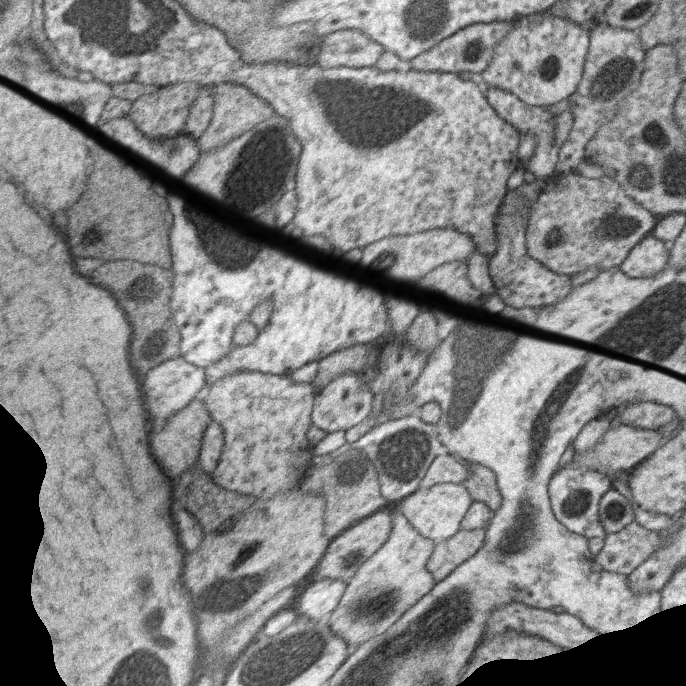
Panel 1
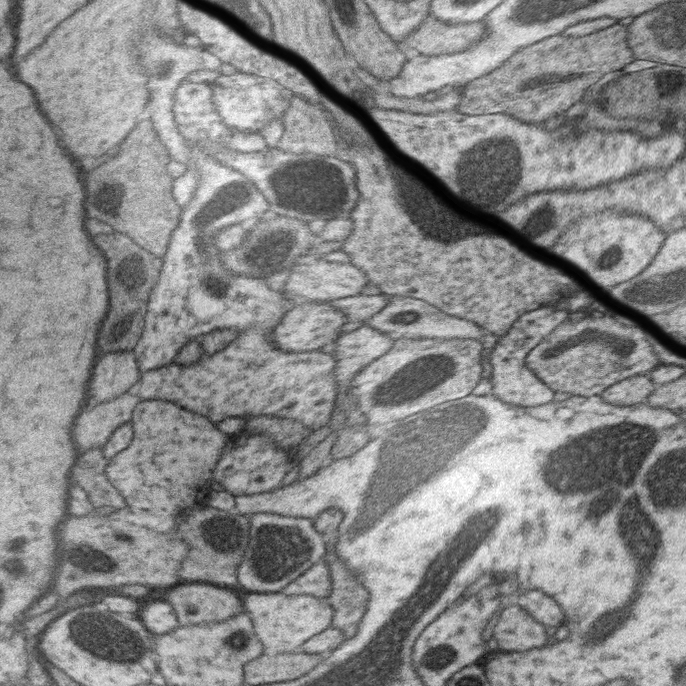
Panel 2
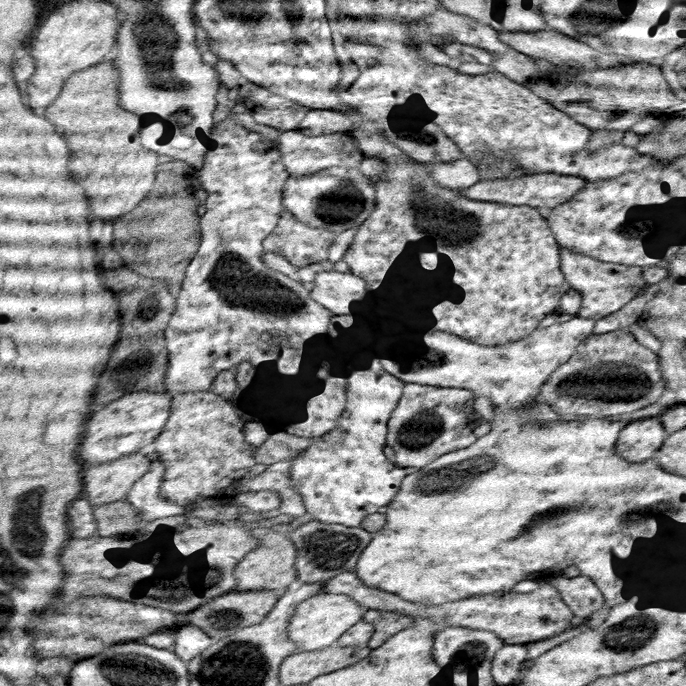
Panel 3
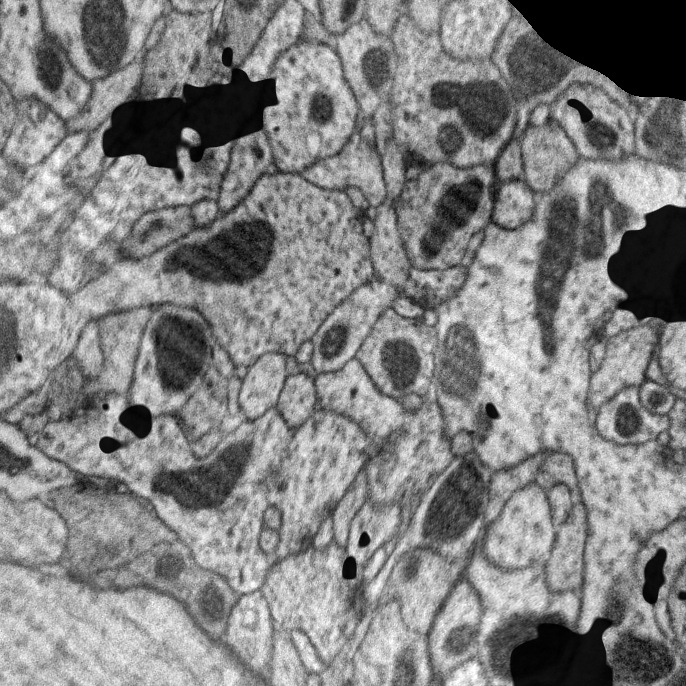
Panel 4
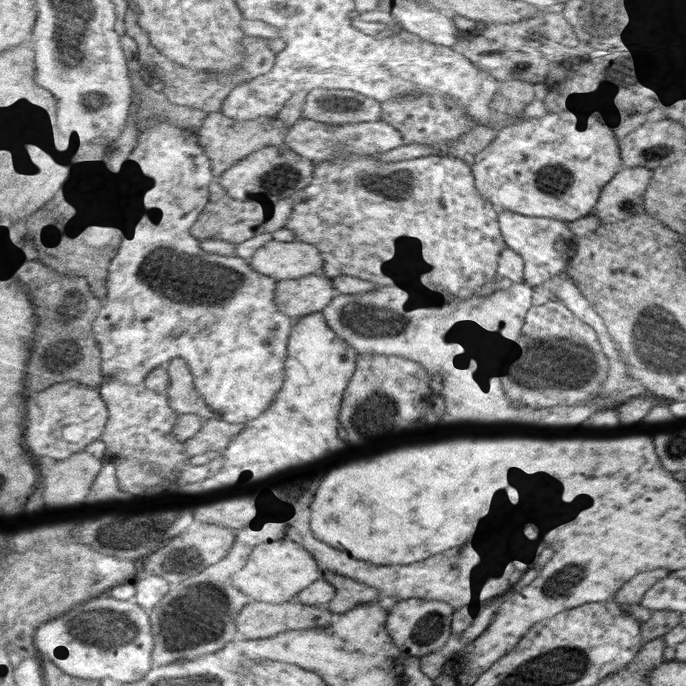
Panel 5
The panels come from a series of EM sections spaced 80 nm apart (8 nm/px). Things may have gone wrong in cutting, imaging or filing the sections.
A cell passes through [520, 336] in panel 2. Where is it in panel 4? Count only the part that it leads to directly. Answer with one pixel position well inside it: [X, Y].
[427, 288]

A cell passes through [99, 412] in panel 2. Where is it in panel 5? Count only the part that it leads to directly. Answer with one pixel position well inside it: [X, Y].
[67, 483]

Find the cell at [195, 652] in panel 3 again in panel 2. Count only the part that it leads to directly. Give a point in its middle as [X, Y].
[160, 617]

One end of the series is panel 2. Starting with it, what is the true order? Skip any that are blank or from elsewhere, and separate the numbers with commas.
2, 1, 4, 3, 5

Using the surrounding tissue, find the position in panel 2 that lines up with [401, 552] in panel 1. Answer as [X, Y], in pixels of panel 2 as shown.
[227, 636]

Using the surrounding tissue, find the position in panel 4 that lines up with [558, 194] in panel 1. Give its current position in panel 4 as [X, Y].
[405, 210]

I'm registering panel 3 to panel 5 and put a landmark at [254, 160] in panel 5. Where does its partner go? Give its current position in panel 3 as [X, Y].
[324, 184]

